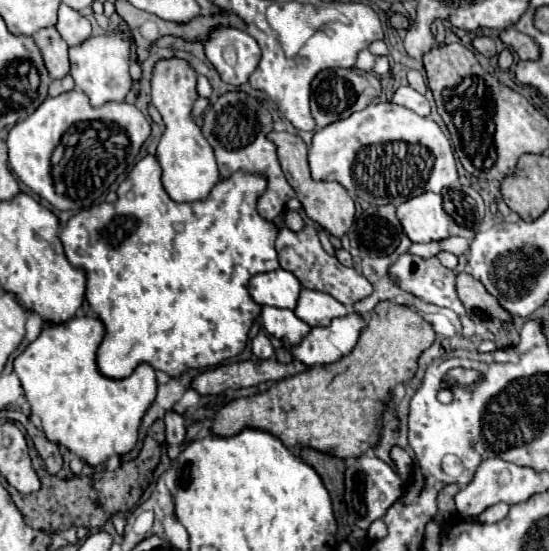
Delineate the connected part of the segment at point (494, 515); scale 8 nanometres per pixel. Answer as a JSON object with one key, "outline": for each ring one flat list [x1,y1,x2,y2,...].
{"outline":[[497,503,489,509,485,509,481,515,479,515,479,521,481,523,497,523,501,521,503,517,507,517,507,511,509,511,509,505,507,503]]}

